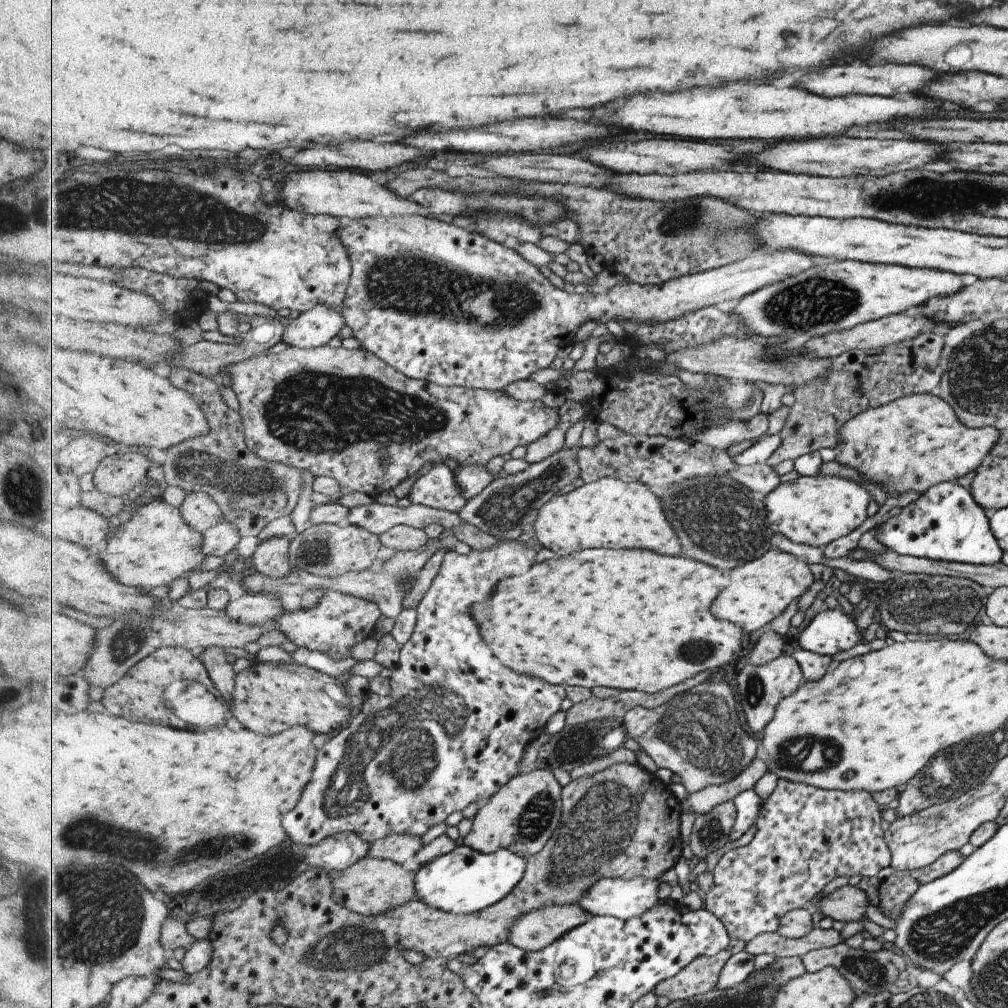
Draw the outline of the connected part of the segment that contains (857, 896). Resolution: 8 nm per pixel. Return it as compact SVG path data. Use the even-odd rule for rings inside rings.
M848 884L822 897L822 900L816 901L812 908L818 908L824 917L832 918L833 921L840 920L847 923L862 920L868 905L866 892Z

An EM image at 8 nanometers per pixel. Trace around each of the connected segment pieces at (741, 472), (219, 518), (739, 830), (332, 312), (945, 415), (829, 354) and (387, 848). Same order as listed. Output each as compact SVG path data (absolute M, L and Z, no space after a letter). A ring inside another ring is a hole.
M768 463L748 466L737 465L736 470L732 470L730 474L764 498L768 494L772 494L782 484L780 474Z
M204 492L189 493L181 511L185 519L203 533L226 521L222 506L211 494Z
M754 789L742 792L735 800L736 806L739 810L738 822L730 834L730 842L739 840L750 832L750 828L756 824L760 818L760 812L764 808L765 800Z
M328 304L302 313L286 329L284 341L292 347L320 348L330 344L349 321L345 313Z
M918 393L902 396L888 404L864 410L848 420L838 432L840 442L836 446L834 460L841 466L856 469L866 481L880 486L888 497L899 497L911 491L924 494L936 484L950 482L954 478L966 476L972 470L976 471L1001 433L1001 430L994 427L966 428L966 425L958 420L952 406L936 393Z
M915 308L912 311L908 310L895 315L887 315L875 321L859 324L844 332L826 333L826 336L818 336L817 339L809 340L805 344L805 347L808 350L810 360L837 359L838 356L848 351L876 349L886 345L904 342L904 340L916 338L920 332L935 331L937 326L936 322L932 322L932 318L920 314L920 310Z
M394 834L374 843L369 856L394 860L398 864L408 862L424 848L422 836L414 834Z

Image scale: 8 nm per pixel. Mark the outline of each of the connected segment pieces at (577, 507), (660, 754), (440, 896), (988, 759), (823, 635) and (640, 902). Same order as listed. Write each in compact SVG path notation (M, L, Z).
M614 476L585 483L570 493L554 497L541 508L534 534L560 558L586 548L648 548L670 556L682 556L680 536L666 516L662 497L646 484Z
M708 681L699 684L688 692L678 694L664 706L649 709L637 706L626 716L629 738L639 740L644 750L656 760L660 768L668 768L679 774L690 794L704 790L712 785L722 785L740 776L754 762L756 754L762 754L761 739L752 738L740 720L736 692L726 682Z
M460 841L459 847L454 852L417 870L418 899L446 912L472 914L486 910L512 894L518 884L525 879L528 868L529 859L513 849L502 849L486 854Z
M980 734L938 752L932 760L928 760L928 764L914 778L906 783L906 789L898 796L899 802L895 808L896 818L901 819L906 815L913 815L915 812L942 803L944 800L959 797L982 784L999 761L998 746L992 736Z
M841 607L813 614L810 626L803 630L799 638L800 646L826 656L856 646L863 638L852 616L856 614L846 614Z
M606 878L586 892L586 896L580 900L578 906L582 906L596 917L612 916L622 920L632 920L644 916L646 912L650 912L664 901L660 898L660 886L662 881L659 878Z

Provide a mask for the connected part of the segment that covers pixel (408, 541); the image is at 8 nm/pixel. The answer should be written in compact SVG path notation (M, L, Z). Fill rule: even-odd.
M398 525L381 534L387 552L419 551L424 548L431 538L426 530L414 528L410 525Z

